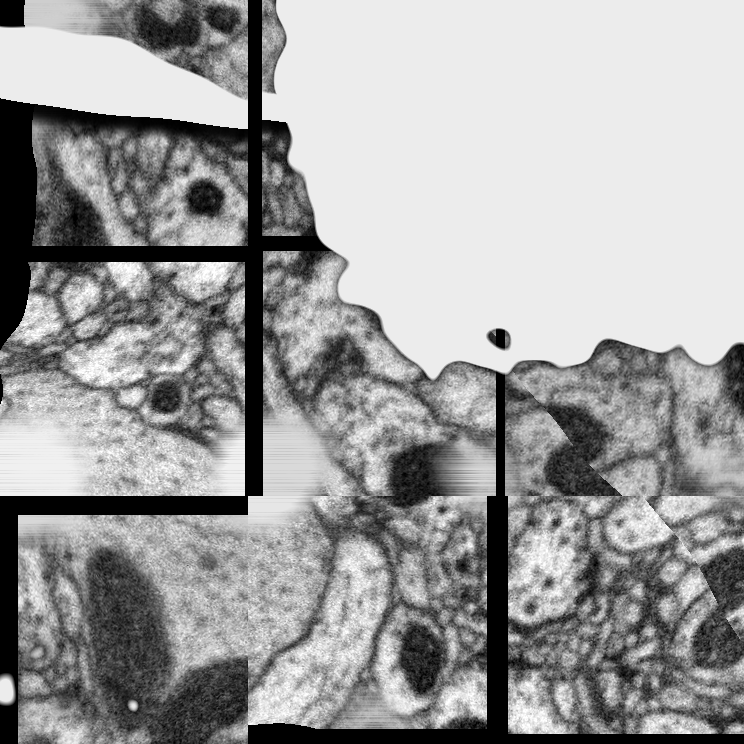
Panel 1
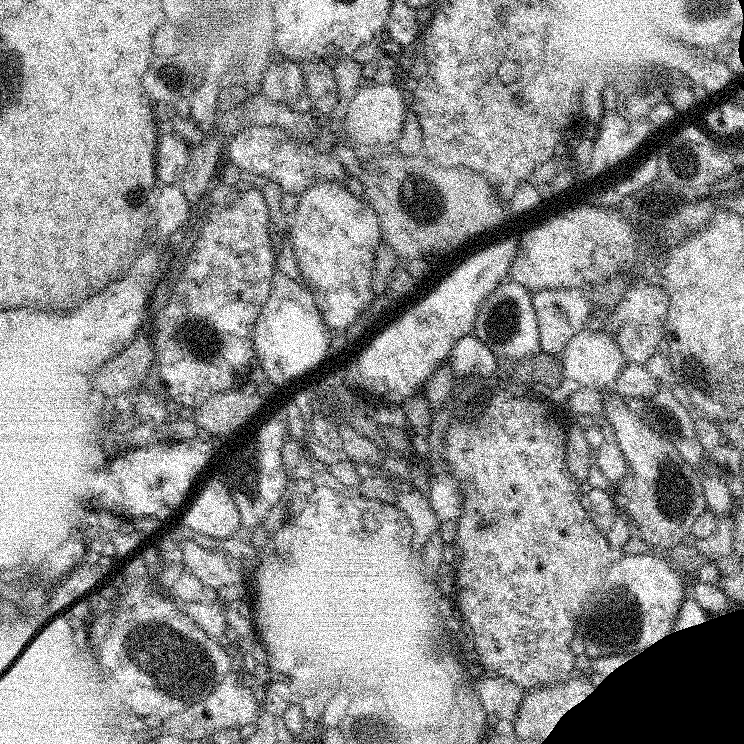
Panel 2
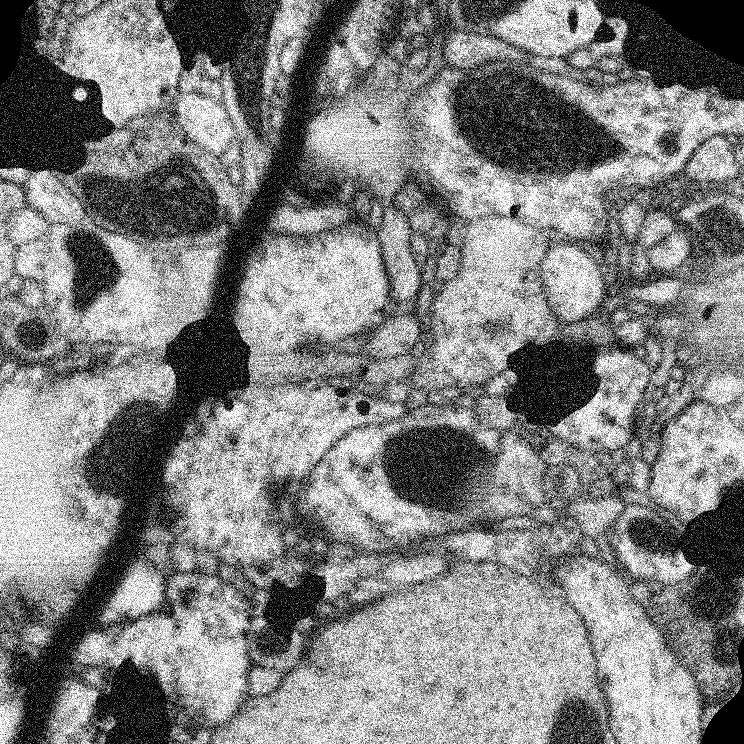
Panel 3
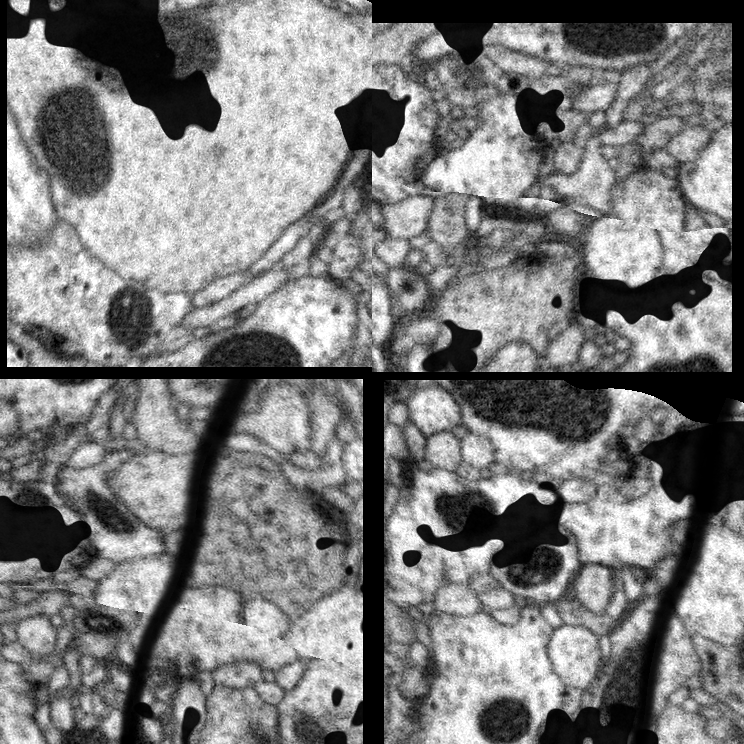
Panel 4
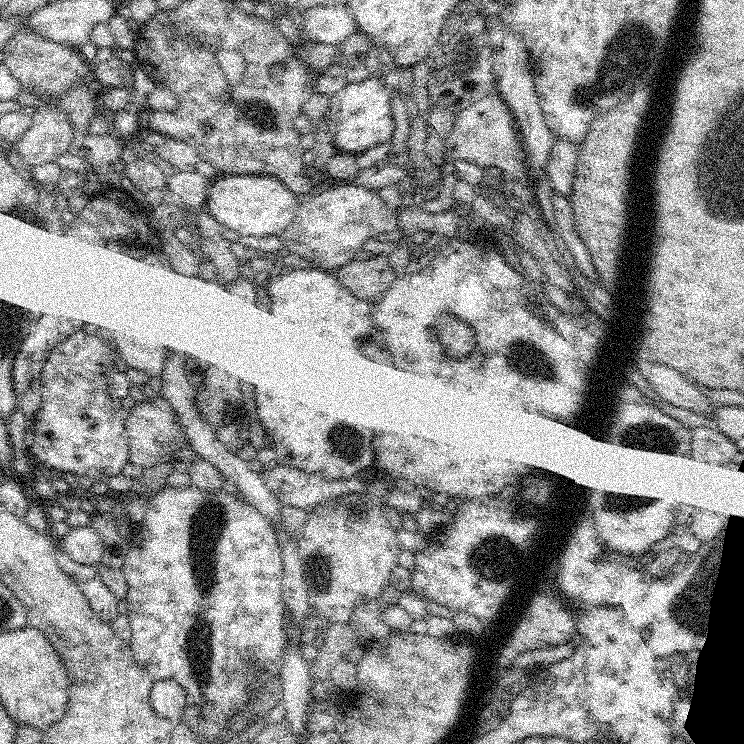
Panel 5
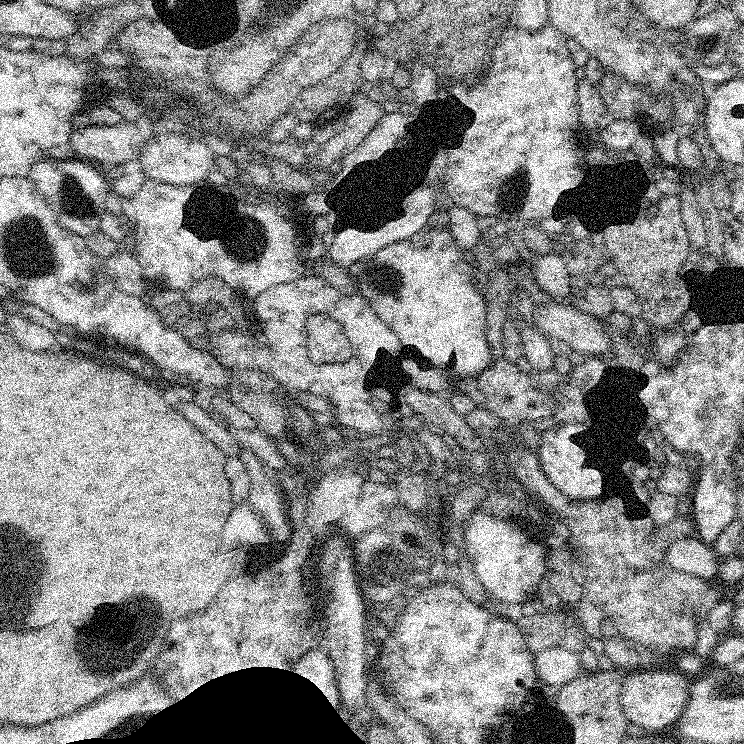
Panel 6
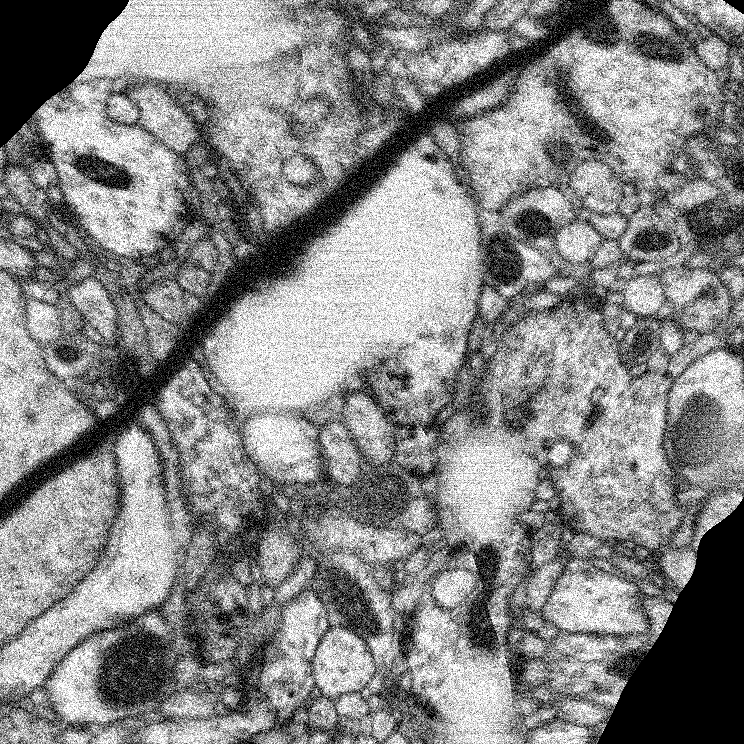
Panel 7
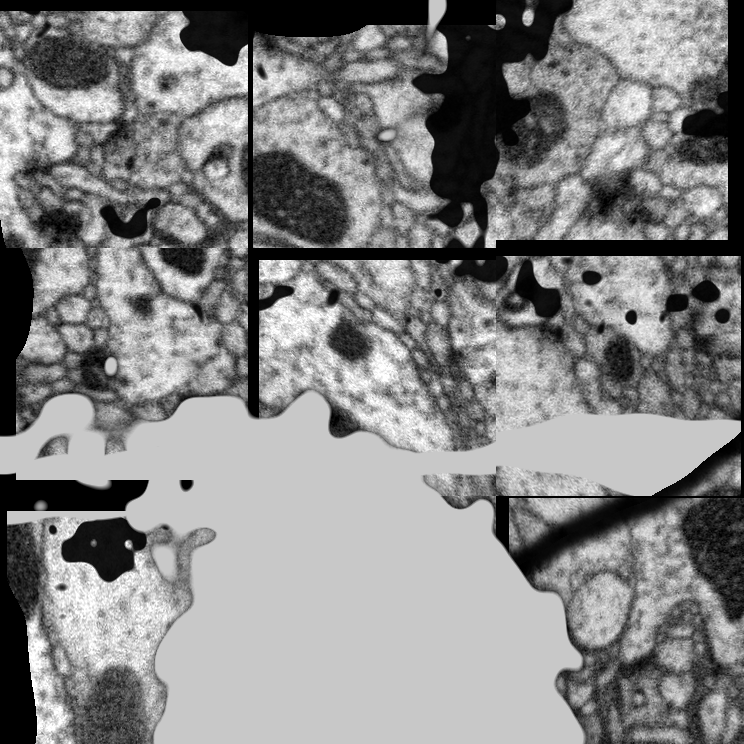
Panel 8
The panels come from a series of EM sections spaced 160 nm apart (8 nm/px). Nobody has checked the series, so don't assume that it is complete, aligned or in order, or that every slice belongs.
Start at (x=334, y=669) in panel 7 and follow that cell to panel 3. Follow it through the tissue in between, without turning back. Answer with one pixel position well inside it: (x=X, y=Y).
(x=574, y=283)

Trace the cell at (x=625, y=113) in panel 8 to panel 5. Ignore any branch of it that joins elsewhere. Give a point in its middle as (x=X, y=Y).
(x=167, y=700)

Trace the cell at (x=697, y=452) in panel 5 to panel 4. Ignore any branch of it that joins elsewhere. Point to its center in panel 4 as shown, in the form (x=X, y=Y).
(x=443, y=452)

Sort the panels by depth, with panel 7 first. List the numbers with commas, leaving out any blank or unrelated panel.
7, 2, 1, 3, 8, 4, 6, 5

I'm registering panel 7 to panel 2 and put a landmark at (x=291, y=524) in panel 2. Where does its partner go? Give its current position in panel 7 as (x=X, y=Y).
(x=416, y=618)

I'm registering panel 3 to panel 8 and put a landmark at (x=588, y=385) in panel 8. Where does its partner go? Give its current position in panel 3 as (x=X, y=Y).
(x=339, y=218)

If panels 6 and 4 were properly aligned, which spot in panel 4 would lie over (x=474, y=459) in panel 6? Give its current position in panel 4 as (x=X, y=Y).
(x=577, y=152)

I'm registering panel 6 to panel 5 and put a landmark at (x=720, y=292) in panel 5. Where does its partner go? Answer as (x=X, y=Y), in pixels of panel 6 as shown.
(x=0, y=451)

